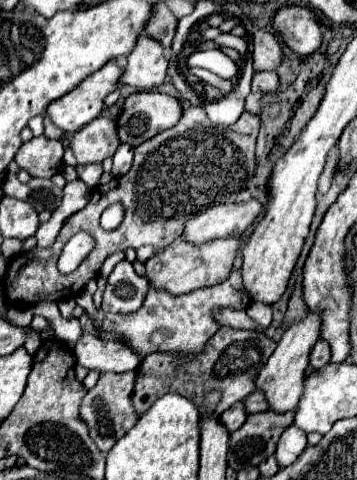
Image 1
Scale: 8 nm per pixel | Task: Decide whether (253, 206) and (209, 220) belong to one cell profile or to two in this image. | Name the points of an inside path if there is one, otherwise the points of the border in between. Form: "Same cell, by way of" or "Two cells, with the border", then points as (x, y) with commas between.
Same cell, by way of (231, 216)

